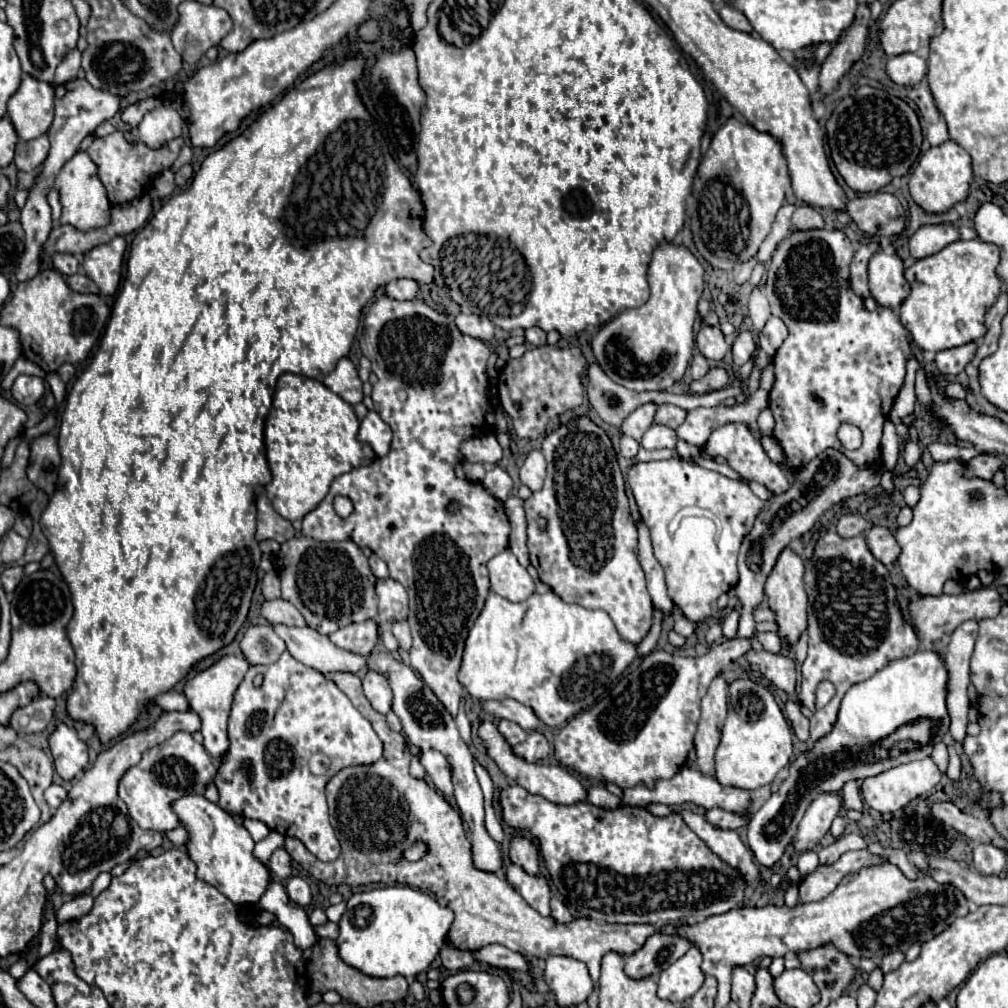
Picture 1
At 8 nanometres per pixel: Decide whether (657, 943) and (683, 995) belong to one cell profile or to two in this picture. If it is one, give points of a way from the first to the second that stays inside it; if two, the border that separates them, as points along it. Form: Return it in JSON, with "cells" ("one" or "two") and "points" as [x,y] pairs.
{"cells":"two","points":[[656,978],[662,973],[662,970],[665,970],[671,963],[674,963],[678,958],[686,954],[693,945]]}

